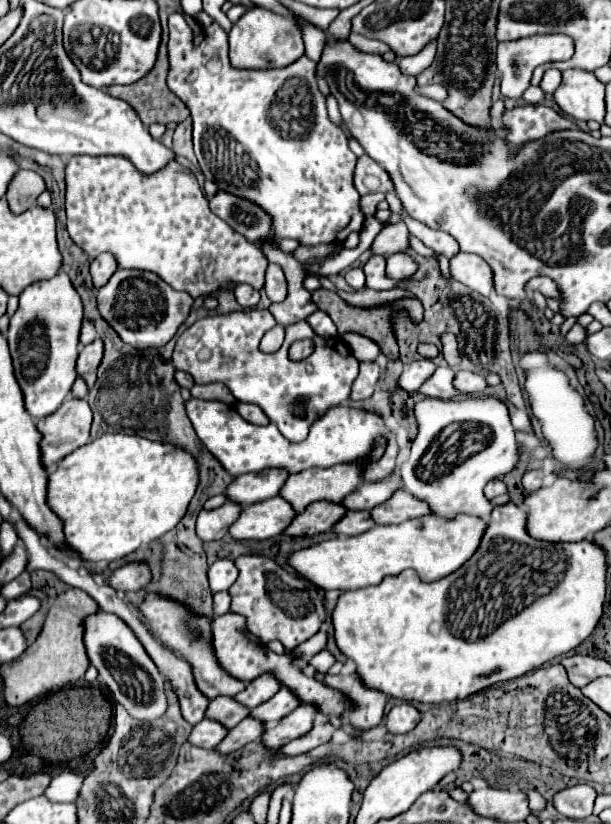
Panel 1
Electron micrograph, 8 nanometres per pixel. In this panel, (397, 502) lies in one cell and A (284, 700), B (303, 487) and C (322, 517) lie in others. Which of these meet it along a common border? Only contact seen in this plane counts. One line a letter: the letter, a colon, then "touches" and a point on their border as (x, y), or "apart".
A: apart
B: apart
C: apart

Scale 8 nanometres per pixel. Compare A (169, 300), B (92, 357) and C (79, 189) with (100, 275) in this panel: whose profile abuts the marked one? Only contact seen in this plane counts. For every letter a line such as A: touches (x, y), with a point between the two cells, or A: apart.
A: touches (109, 278)
B: apart
C: touches (108, 254)

